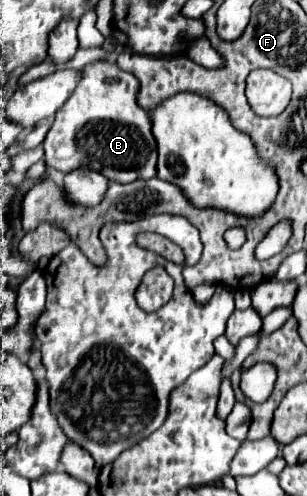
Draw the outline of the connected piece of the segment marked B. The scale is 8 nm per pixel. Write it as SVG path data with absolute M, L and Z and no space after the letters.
M100 60L84 66L76 90L56 114L42 142L46 166L64 174L80 168L94 170L120 184L150 180L156 174L156 142L150 132L148 112L136 104L136 90L136 78L116 64Z

